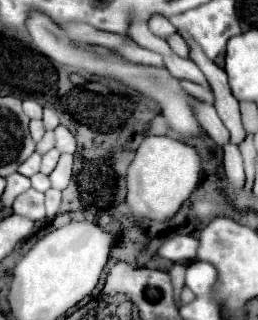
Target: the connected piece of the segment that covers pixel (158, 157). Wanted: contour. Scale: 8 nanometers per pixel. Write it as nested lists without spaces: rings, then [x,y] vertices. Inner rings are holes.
[[[145,137],[127,171],[127,205],[135,217],[153,221],[171,219],[197,189],[201,179],[201,159],[195,147],[173,137]]]

